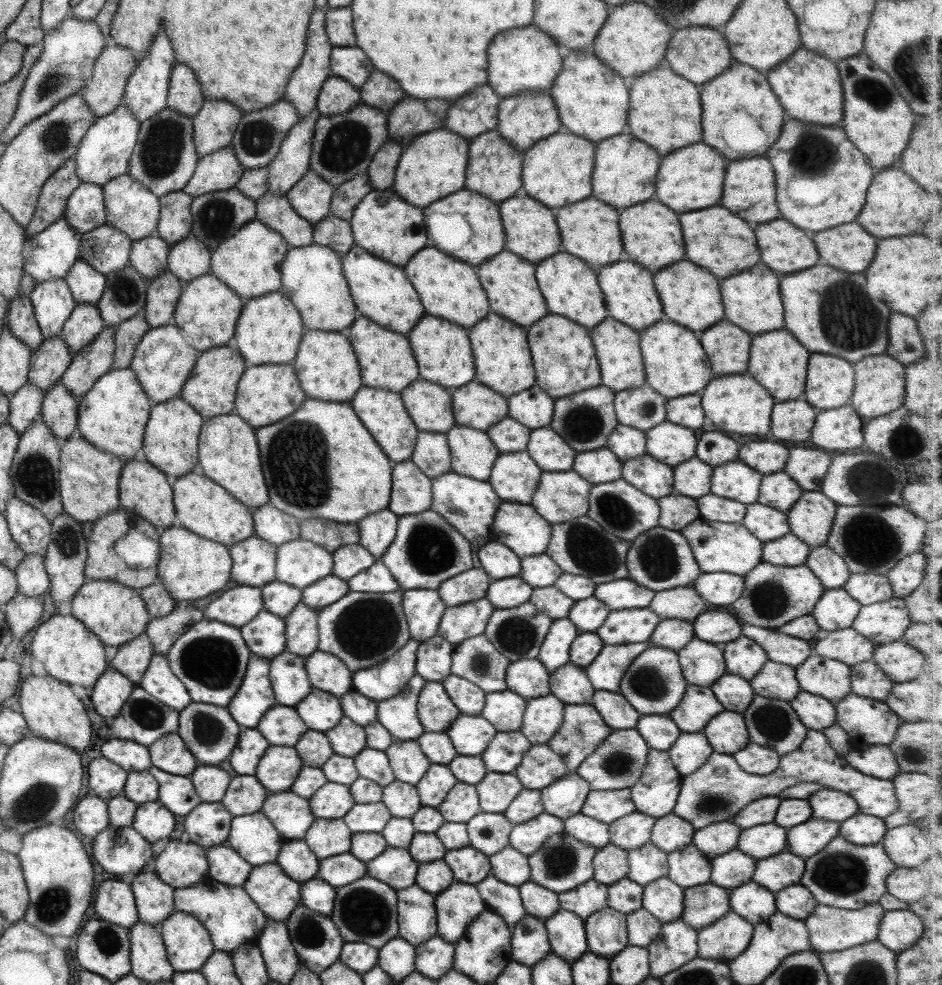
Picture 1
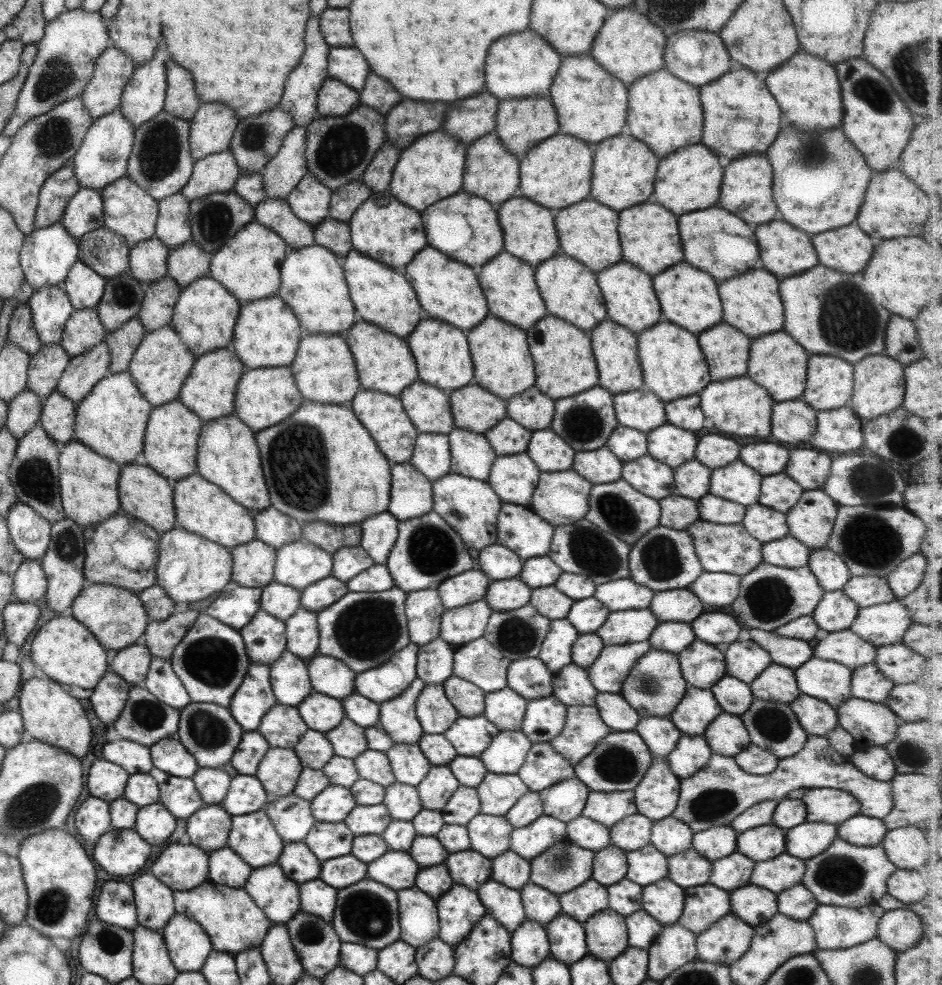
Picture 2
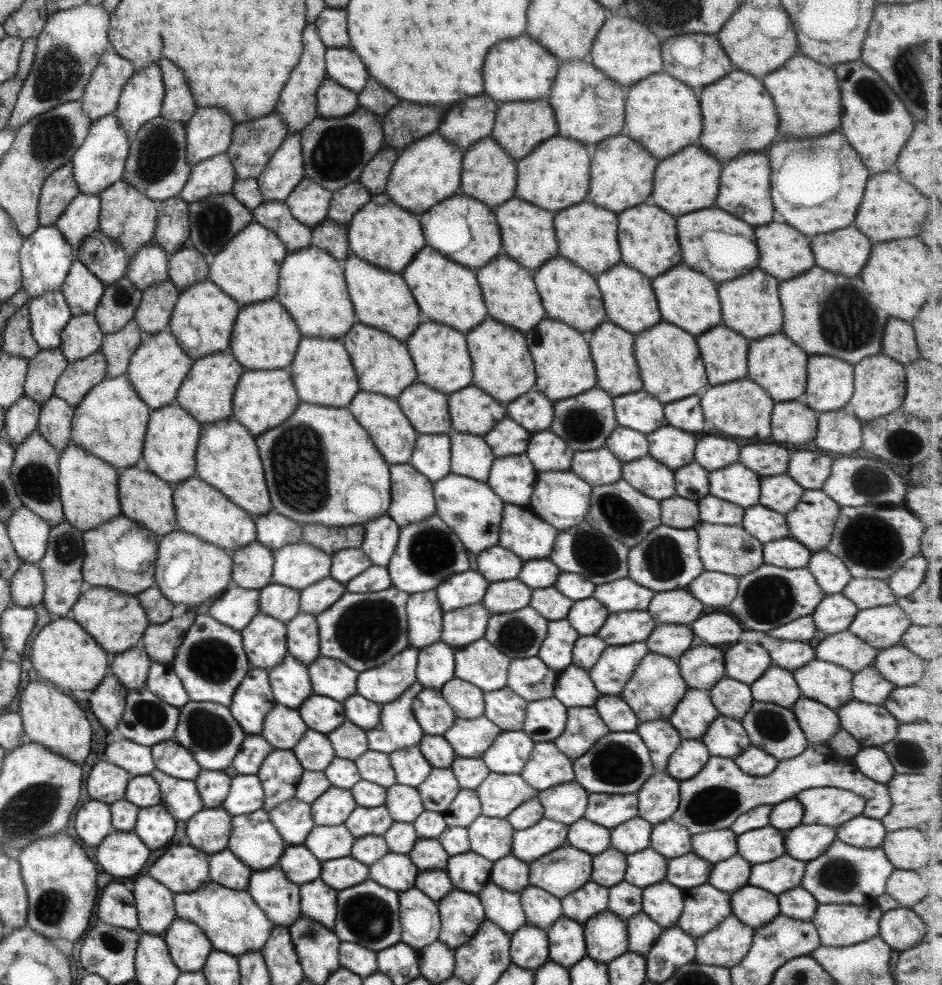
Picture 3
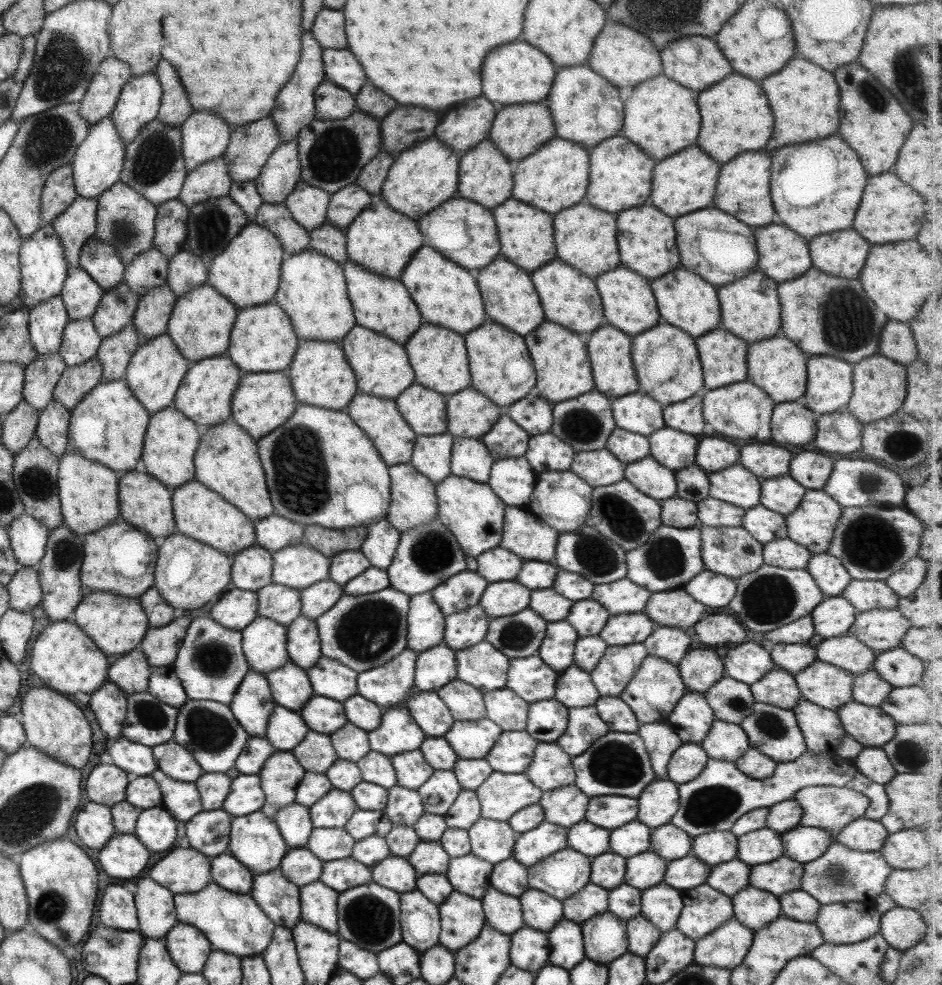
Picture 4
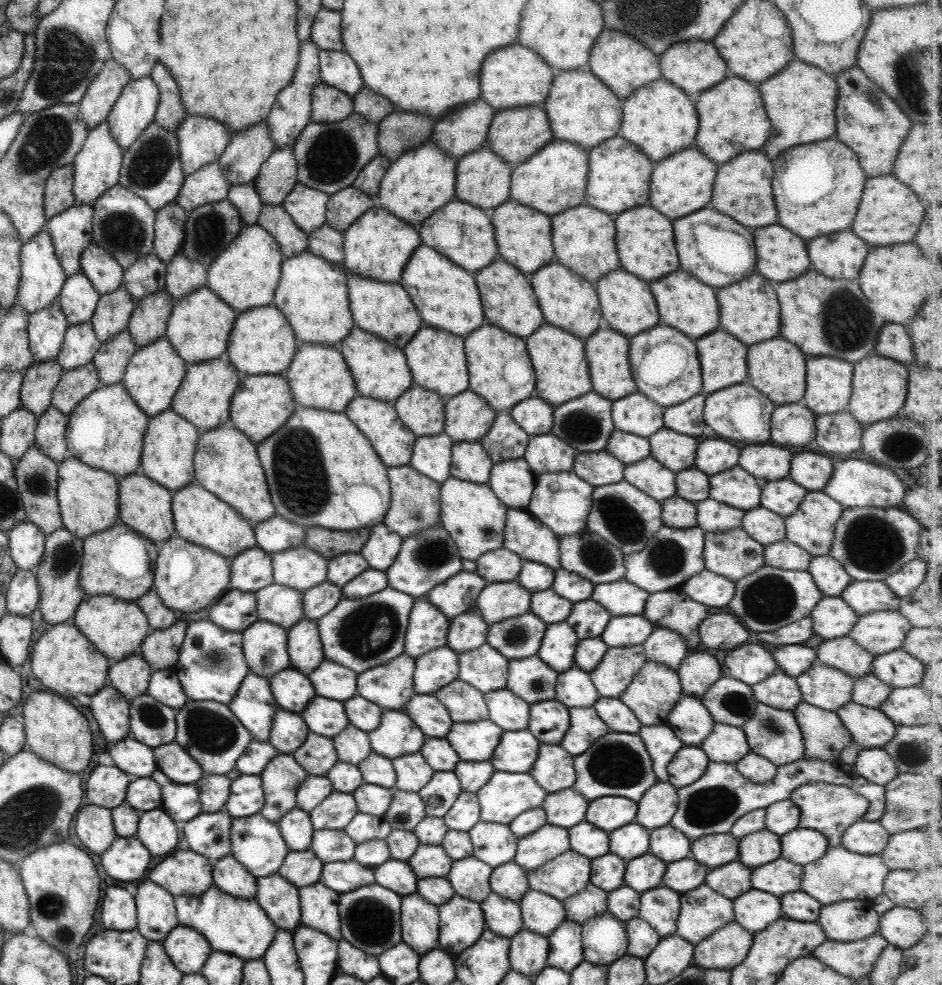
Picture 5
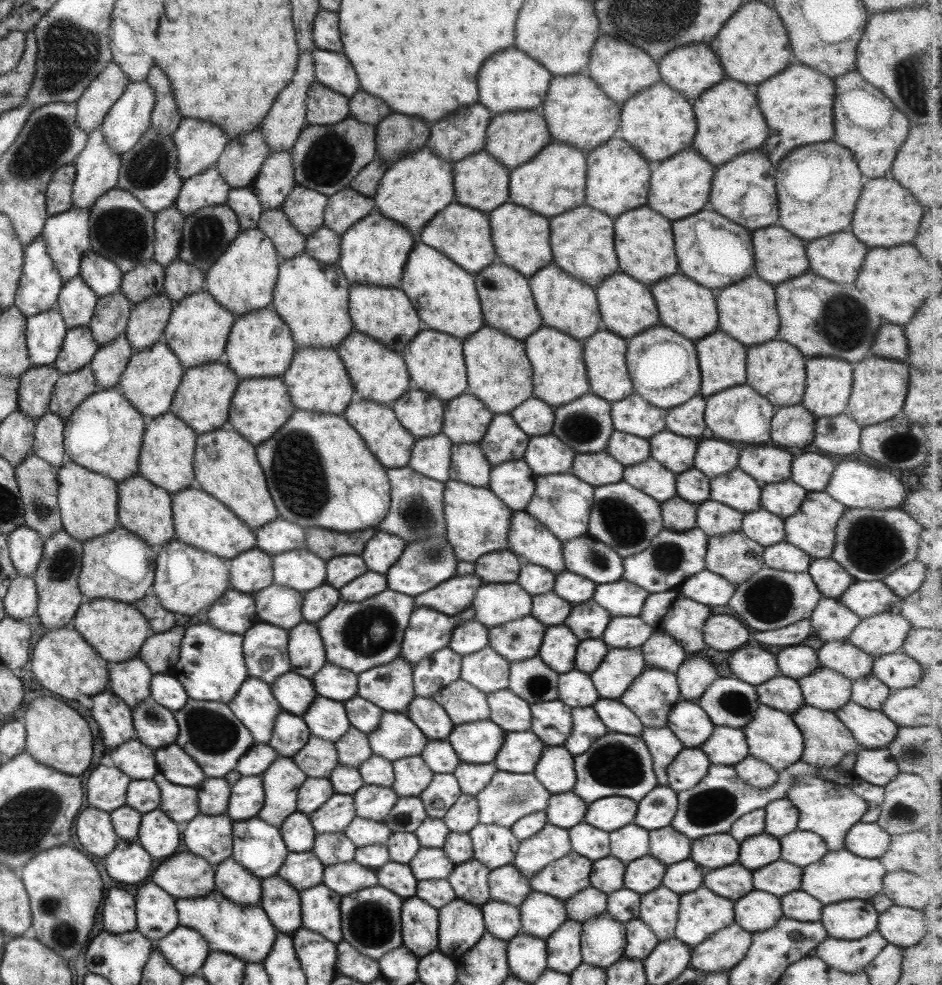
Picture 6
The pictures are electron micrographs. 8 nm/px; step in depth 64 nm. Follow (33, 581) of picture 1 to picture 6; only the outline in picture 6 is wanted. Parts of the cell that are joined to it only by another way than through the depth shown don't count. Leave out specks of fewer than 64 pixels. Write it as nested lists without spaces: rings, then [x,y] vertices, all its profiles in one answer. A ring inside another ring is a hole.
[[[17,574],[1,601],[6,616],[13,620],[27,620],[37,611],[37,585],[31,576]]]

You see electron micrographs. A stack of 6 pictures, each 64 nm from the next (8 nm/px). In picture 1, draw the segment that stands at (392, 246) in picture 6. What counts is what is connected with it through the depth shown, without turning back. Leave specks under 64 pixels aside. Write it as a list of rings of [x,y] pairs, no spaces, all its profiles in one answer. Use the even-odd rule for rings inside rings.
[[[391,187],[368,192],[355,206],[348,221],[353,244],[393,266],[404,267],[407,261],[428,243],[422,209],[407,204]]]

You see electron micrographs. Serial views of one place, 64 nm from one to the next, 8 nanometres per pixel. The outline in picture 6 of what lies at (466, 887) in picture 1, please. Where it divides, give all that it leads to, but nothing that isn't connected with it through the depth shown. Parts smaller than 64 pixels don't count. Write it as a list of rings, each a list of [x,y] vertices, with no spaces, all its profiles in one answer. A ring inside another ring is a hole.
[[[453,899],[437,909],[439,952],[456,961],[465,954],[484,933],[480,907],[463,900]]]

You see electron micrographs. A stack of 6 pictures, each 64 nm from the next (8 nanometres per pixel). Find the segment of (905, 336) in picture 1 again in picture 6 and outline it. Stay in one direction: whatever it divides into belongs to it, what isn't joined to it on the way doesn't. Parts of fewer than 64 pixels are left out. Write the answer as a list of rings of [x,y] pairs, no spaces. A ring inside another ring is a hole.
[[[885,324],[877,330],[875,340],[871,343],[869,354],[879,358],[905,362],[907,356],[907,343],[903,332],[895,324]]]

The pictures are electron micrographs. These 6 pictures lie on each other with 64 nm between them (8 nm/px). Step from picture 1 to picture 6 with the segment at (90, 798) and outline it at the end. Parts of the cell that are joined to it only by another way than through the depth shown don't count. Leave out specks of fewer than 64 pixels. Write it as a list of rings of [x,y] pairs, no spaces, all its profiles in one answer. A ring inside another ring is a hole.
[[[89,806],[83,809],[75,819],[75,836],[77,836],[83,850],[97,856],[97,858],[107,856],[118,842],[114,828],[110,823],[110,813]]]

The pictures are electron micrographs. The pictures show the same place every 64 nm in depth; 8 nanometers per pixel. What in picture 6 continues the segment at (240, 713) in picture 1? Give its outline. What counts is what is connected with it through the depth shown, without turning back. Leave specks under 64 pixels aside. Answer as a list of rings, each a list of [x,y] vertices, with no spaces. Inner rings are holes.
[[[247,677],[226,705],[251,733],[254,743],[268,744],[274,718],[281,711],[269,685],[257,678]]]

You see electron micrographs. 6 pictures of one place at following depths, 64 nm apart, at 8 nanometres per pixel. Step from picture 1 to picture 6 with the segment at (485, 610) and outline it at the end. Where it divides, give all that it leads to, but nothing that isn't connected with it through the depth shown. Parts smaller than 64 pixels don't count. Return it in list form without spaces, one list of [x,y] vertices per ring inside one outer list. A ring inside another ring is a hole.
[[[471,617],[469,621],[461,621],[451,634],[448,647],[458,654],[465,656],[481,650],[488,644],[488,632],[481,623]]]

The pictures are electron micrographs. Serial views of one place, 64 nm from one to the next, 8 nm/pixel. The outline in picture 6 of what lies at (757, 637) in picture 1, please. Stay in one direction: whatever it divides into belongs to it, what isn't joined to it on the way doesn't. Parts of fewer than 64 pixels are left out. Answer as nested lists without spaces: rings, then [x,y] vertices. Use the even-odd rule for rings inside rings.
[[[795,645],[775,652],[779,674],[797,680],[809,676],[818,666],[816,650],[805,645]]]

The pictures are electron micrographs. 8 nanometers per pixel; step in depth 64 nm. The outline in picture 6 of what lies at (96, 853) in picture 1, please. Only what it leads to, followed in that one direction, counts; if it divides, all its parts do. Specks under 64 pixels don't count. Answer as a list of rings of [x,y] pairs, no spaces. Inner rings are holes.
[[[118,840],[104,860],[107,874],[123,884],[137,884],[145,880],[151,870],[151,857],[137,841]]]

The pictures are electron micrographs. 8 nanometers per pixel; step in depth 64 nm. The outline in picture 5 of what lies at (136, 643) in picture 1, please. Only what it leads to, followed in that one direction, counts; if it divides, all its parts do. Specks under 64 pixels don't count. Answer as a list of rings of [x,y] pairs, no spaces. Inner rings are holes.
[[[134,653],[108,668],[107,684],[129,702],[137,696],[146,694],[151,673],[152,668],[139,653]]]

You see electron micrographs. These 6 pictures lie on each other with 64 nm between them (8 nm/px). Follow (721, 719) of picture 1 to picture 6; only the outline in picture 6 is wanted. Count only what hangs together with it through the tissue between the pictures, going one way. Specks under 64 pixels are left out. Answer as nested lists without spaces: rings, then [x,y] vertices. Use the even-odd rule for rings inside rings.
[[[715,726],[709,738],[700,746],[710,764],[731,766],[748,756],[742,729]]]

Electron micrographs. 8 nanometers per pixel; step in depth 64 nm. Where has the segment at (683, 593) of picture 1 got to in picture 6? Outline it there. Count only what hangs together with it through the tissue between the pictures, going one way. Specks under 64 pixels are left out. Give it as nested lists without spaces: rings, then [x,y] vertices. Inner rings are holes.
[[[678,588],[665,592],[648,593],[643,601],[638,618],[647,624],[653,633],[670,636],[687,654],[699,652],[705,648],[701,629],[711,615],[709,607],[683,596]]]

